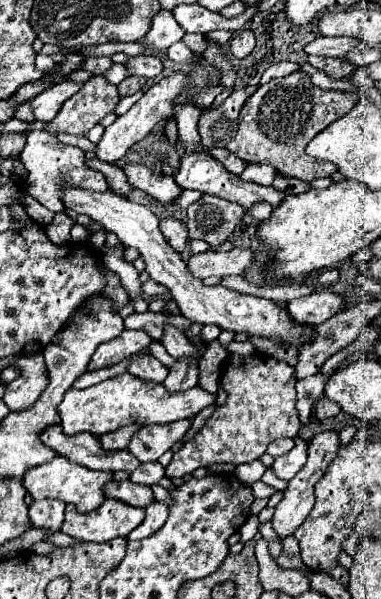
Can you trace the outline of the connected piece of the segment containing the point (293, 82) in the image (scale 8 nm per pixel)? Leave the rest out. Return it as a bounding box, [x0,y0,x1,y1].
[227,71,357,181]

